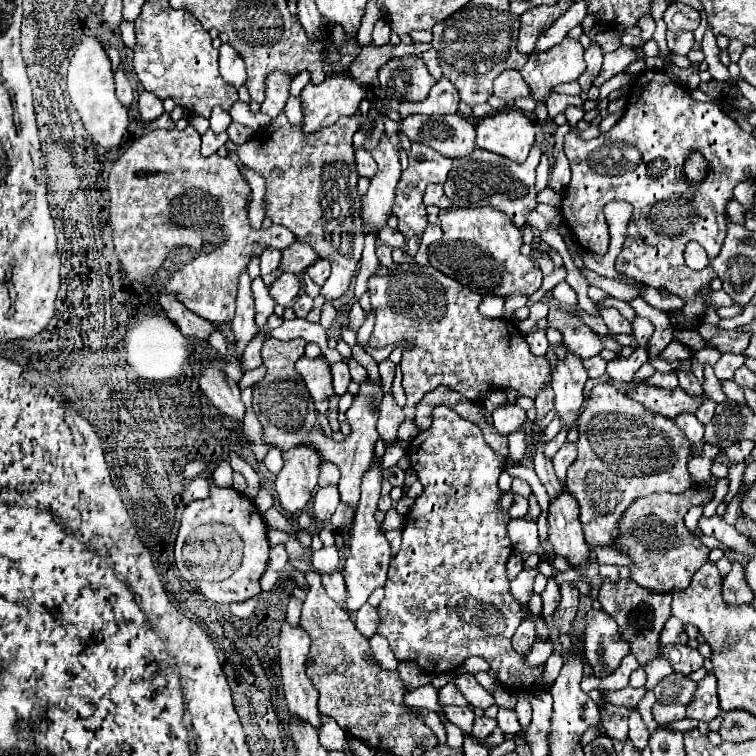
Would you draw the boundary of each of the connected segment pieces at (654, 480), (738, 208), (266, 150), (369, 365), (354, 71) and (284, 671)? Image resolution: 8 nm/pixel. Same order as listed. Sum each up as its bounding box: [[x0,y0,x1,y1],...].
[[565,384,697,548],[727,200,745,224],[227,112,363,302],[351,343,381,384],[349,44,391,84],[279,622,321,730]]

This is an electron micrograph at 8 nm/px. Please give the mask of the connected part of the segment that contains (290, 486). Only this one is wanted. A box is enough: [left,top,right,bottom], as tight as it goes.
[275,446,321,514]

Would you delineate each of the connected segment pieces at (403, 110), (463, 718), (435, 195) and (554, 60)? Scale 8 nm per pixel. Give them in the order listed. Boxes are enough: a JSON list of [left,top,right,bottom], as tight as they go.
[[399,76,459,120],[445,706,473,732],[423,184,451,210],[521,38,585,98]]

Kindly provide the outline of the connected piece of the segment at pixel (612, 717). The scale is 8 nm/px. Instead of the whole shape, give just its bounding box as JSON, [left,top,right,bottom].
[601,706,631,742]

